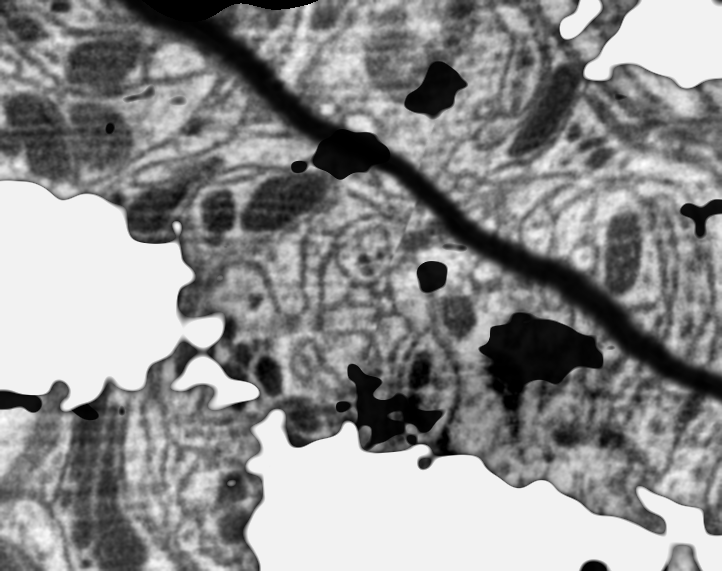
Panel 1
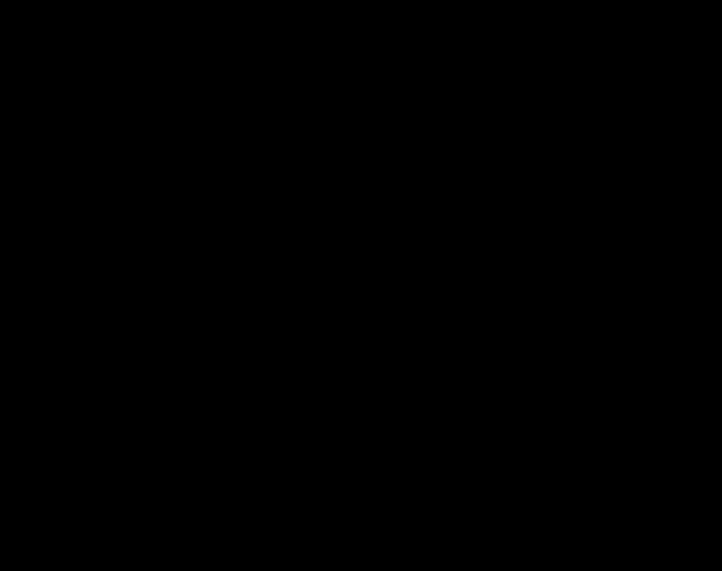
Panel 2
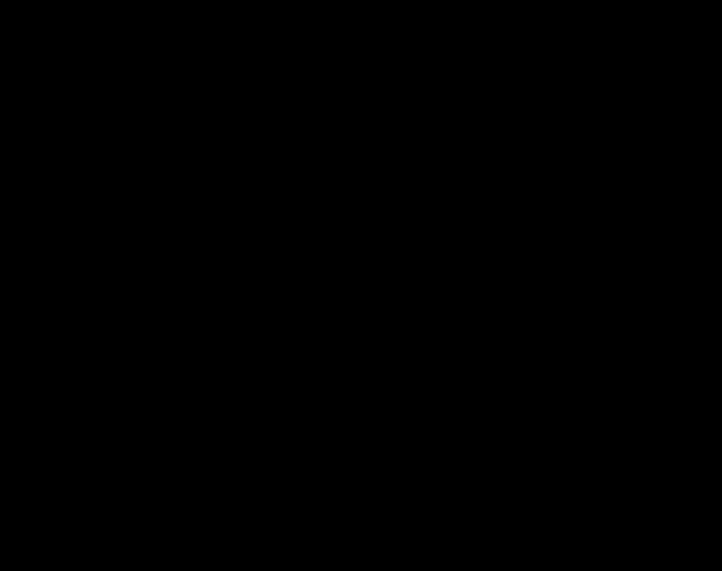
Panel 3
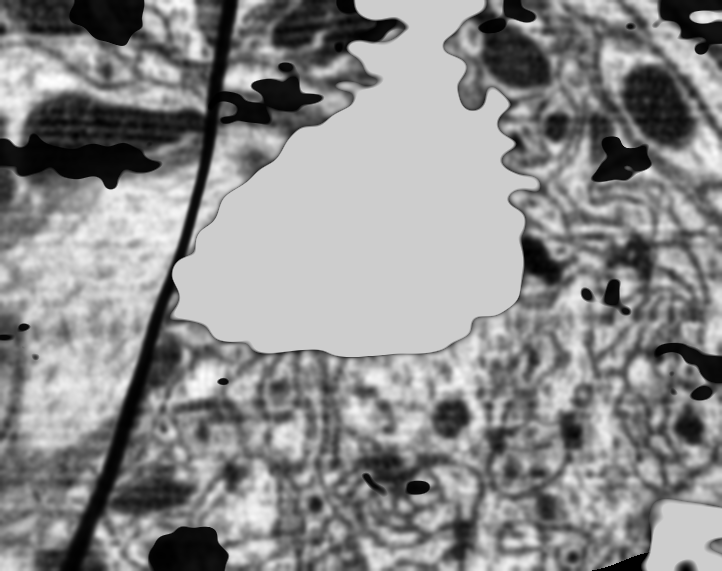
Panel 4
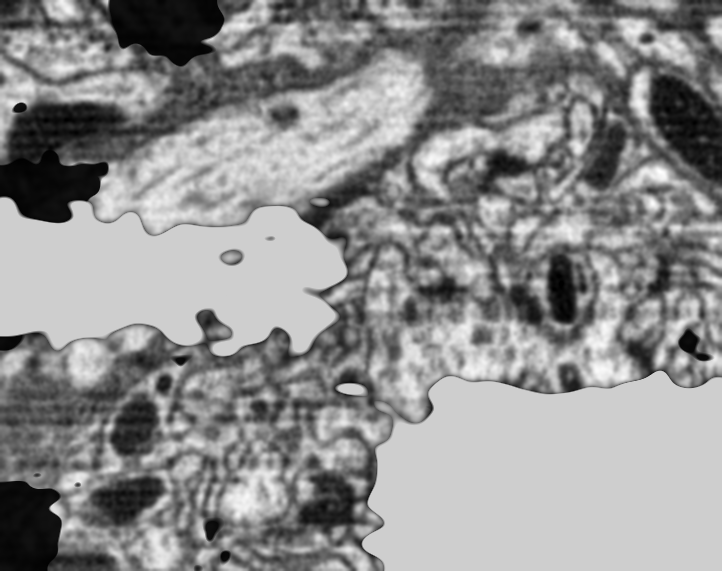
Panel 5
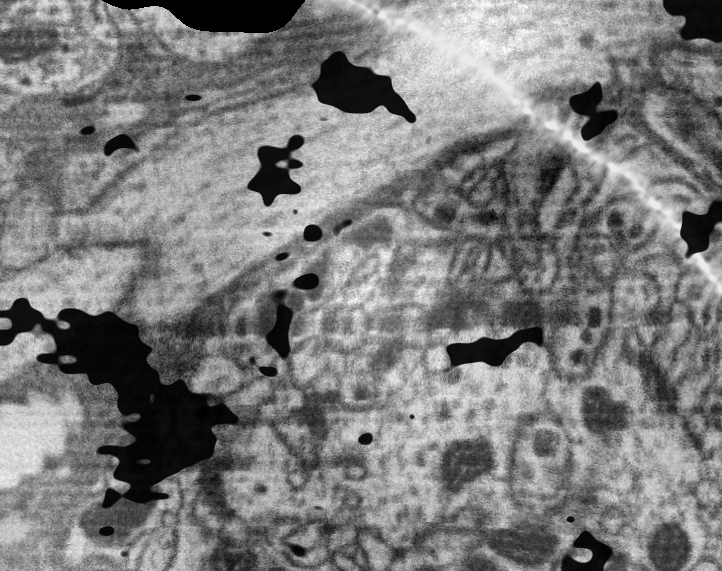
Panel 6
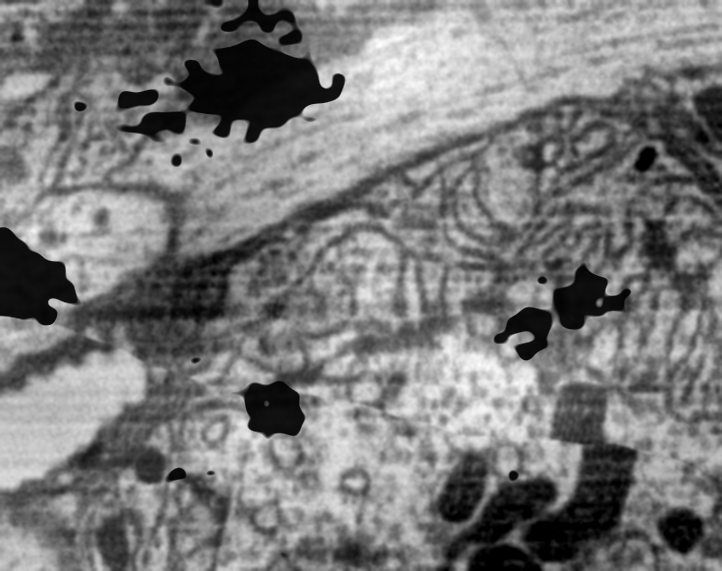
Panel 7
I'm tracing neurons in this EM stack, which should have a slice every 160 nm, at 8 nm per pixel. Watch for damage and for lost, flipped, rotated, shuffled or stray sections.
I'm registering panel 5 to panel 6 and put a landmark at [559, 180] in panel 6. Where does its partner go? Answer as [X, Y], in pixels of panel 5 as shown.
[545, 177]

